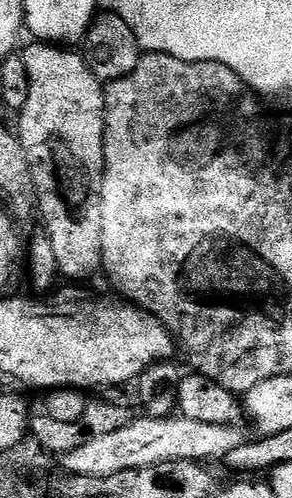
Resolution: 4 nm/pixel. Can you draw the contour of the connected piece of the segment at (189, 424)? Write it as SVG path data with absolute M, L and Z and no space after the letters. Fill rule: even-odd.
M139 416L125 428L117 428L117 432L109 432L109 436L97 436L97 440L89 440L89 444L66 454L65 470L67 474L104 478L113 472L125 472L125 468L145 468L145 464L161 464L169 460L223 460L233 448L243 446L245 435L239 429L238 425L197 424L197 420L182 416Z

